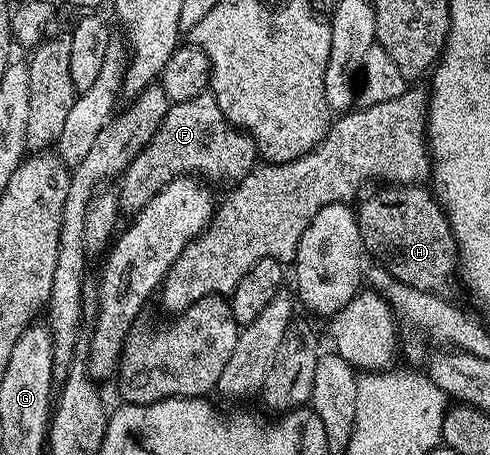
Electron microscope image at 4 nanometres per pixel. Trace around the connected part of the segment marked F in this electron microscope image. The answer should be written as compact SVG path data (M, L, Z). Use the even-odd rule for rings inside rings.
M204 93L189 101L168 106L153 137L121 172L117 202L124 212L127 210L128 213L134 213L140 211L171 179L191 177L198 173L207 181L238 181L248 175L256 163L255 140L227 120L214 94Z

